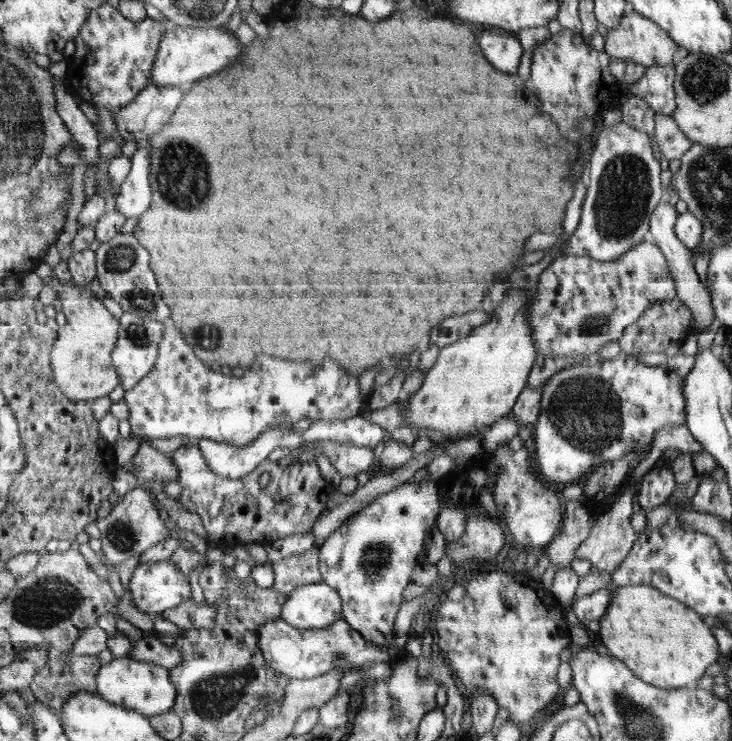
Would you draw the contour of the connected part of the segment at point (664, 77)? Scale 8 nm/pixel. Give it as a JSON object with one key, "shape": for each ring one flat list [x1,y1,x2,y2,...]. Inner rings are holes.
{"shape":[[672,64,652,66,648,67,643,79,630,86,630,93,647,100,657,114,669,117,676,108,673,86,674,66]]}

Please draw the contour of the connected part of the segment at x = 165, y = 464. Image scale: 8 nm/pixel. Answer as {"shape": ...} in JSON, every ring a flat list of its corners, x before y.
{"shape":[[142,441,137,453,131,458,131,473,138,480,171,482,180,478,179,469,168,455]]}

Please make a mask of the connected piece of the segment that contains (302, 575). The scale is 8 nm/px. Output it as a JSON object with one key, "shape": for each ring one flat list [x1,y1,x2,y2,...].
{"shape":[[312,546,304,553,277,561,274,585,280,593,290,595,296,588,307,584,323,583,320,569,320,547]]}

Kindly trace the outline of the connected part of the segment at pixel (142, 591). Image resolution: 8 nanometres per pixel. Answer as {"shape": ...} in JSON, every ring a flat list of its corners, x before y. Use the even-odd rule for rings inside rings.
{"shape":[[166,558,156,563,139,563,132,573,129,585,133,591,133,602,148,614,163,614,191,598,191,584,188,576,173,561]]}

